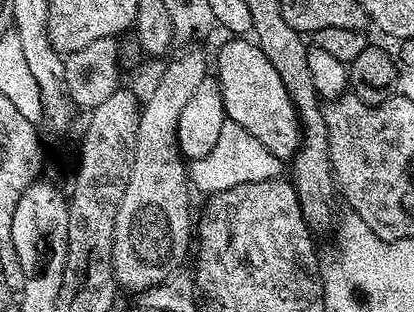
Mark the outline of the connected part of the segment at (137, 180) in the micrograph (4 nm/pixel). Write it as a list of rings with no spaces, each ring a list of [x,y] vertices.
[[[189,48],[186,52],[181,52],[173,61],[168,61],[163,70],[163,78],[159,78],[159,87],[151,94],[151,98],[147,98],[141,105],[141,117],[139,118],[139,134],[135,134],[135,162],[131,162],[131,178],[127,182],[127,190],[123,194],[123,202],[119,202],[117,213],[115,214],[115,230],[113,231],[113,277],[117,280],[118,289],[134,294],[145,292],[149,288],[153,288],[156,284],[161,284],[168,276],[174,275],[178,271],[177,268],[181,264],[181,259],[185,256],[185,251],[191,248],[191,220],[189,224],[189,192],[191,193],[191,185],[187,179],[187,164],[183,159],[177,146],[177,127],[179,126],[179,114],[183,114],[183,106],[187,106],[187,102],[191,98],[191,93],[195,91],[195,86],[199,86],[199,82],[207,78],[205,72],[205,56],[197,48]]]

